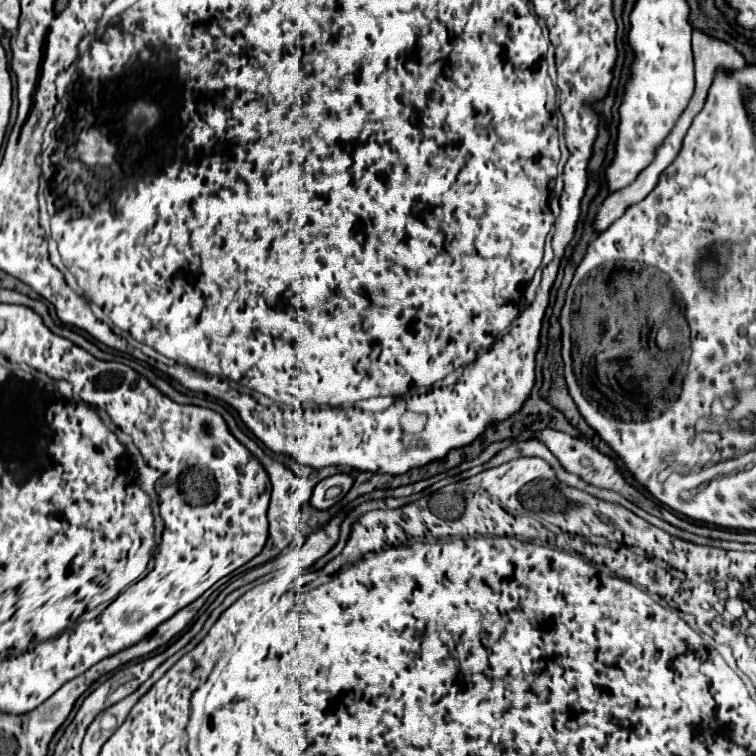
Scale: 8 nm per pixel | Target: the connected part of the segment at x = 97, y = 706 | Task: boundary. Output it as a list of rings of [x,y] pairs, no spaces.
[[[188,630],[184,636],[180,636],[172,646],[168,646],[164,652],[152,656],[152,658],[146,658],[138,664],[128,664],[124,666],[122,670],[118,670],[112,678],[108,678],[104,684],[100,684],[80,706],[78,714],[76,714],[76,734],[84,734],[84,730],[88,728],[88,722],[92,718],[96,718],[100,712],[104,712],[108,706],[120,702],[122,698],[126,698],[128,694],[132,694],[142,682],[146,682],[152,672],[164,662],[168,660],[172,654],[176,654],[180,648],[184,648],[192,638],[194,634],[198,632],[196,630]]]

